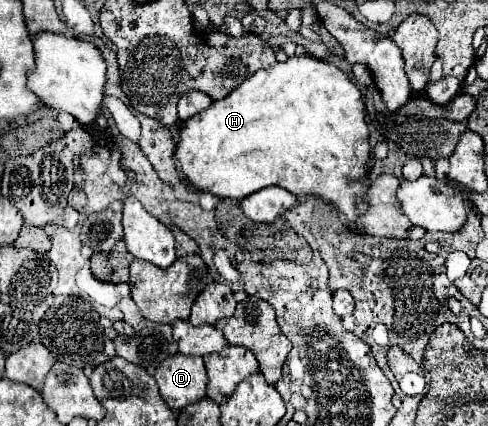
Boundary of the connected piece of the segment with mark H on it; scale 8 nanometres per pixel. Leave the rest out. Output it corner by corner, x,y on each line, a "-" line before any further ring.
304,55
304,57
290,57
286,63
274,63
268,69
260,69
256,71
252,77
248,77
242,85
238,85
230,95
226,95
224,99
214,101
206,111
200,111
198,115
190,117
186,123
182,123
180,127
180,141
176,145
176,153
174,153
178,167
186,179
186,185
192,191
208,191
220,199
244,199
246,195
256,193
258,189
270,187
270,185
278,185
294,195
314,195
320,199
326,199
328,203
332,203
338,213
342,213
346,217
348,223
356,223
358,217
366,211
368,203
366,203
366,191
368,191
368,183
364,183
364,179
368,177
368,159
370,159
370,143
368,143
368,127
364,121
364,101
360,95
360,89
348,79
348,75
344,71
340,71
334,63
326,63
320,61
316,57

